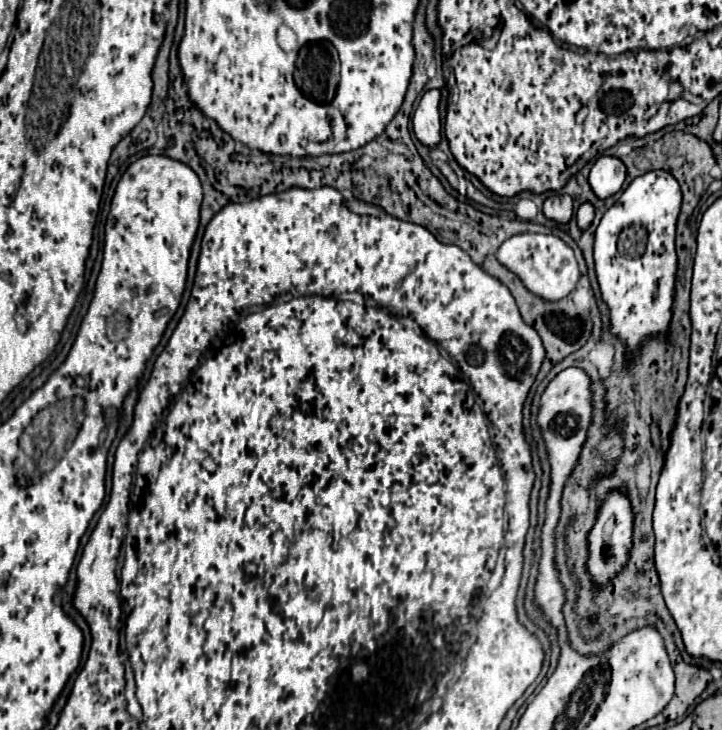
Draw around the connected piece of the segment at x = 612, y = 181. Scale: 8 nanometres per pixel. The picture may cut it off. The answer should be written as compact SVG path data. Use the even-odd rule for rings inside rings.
M600 156L590 172L590 186L598 198L616 194L626 180L626 164L616 156Z

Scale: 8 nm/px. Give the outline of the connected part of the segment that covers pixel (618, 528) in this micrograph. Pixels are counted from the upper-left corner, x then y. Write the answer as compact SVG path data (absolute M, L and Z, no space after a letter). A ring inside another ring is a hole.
M612 492L608 496L608 500L600 508L598 520L588 536L588 544L590 544L588 570L592 572L592 576L598 584L606 584L628 562L628 552L632 546L632 508L624 494Z

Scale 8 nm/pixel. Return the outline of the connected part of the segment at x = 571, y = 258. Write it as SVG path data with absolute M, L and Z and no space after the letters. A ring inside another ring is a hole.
M518 234L518 236L512 236L498 248L496 256L510 272L514 272L524 282L524 286L530 292L544 296L546 300L566 298L576 288L576 284L580 280L580 270L578 270L574 250L554 234Z

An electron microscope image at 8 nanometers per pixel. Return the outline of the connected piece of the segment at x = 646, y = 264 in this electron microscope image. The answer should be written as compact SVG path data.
M652 170L632 180L618 202L602 216L594 236L594 260L600 292L610 308L610 330L634 354L650 336L668 332L672 318L676 250L674 232L682 192L666 170Z

